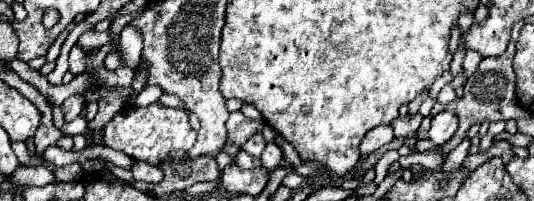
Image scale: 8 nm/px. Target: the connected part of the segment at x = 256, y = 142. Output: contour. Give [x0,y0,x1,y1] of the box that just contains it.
[242,133,266,157]

